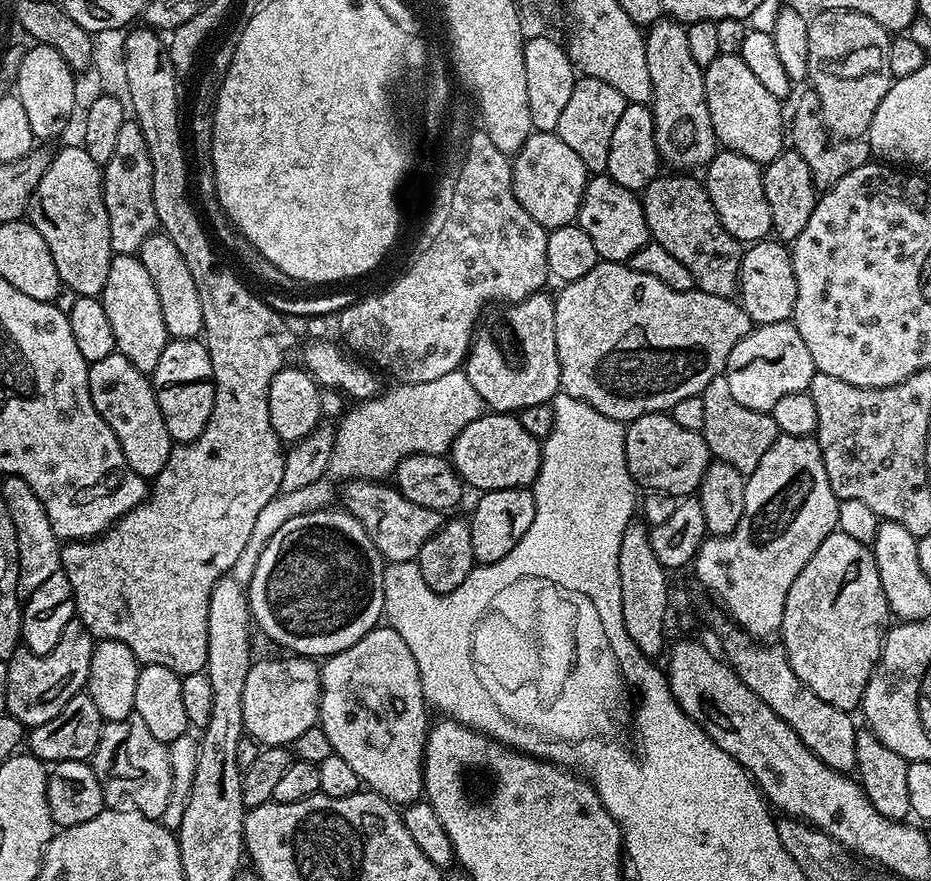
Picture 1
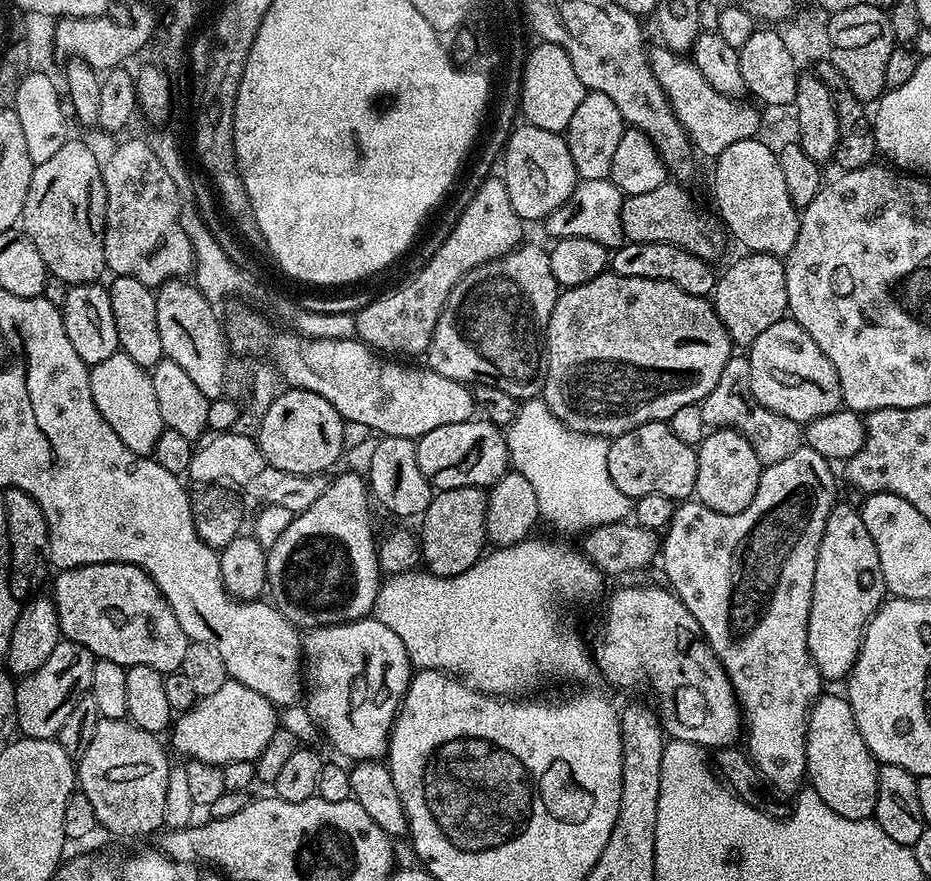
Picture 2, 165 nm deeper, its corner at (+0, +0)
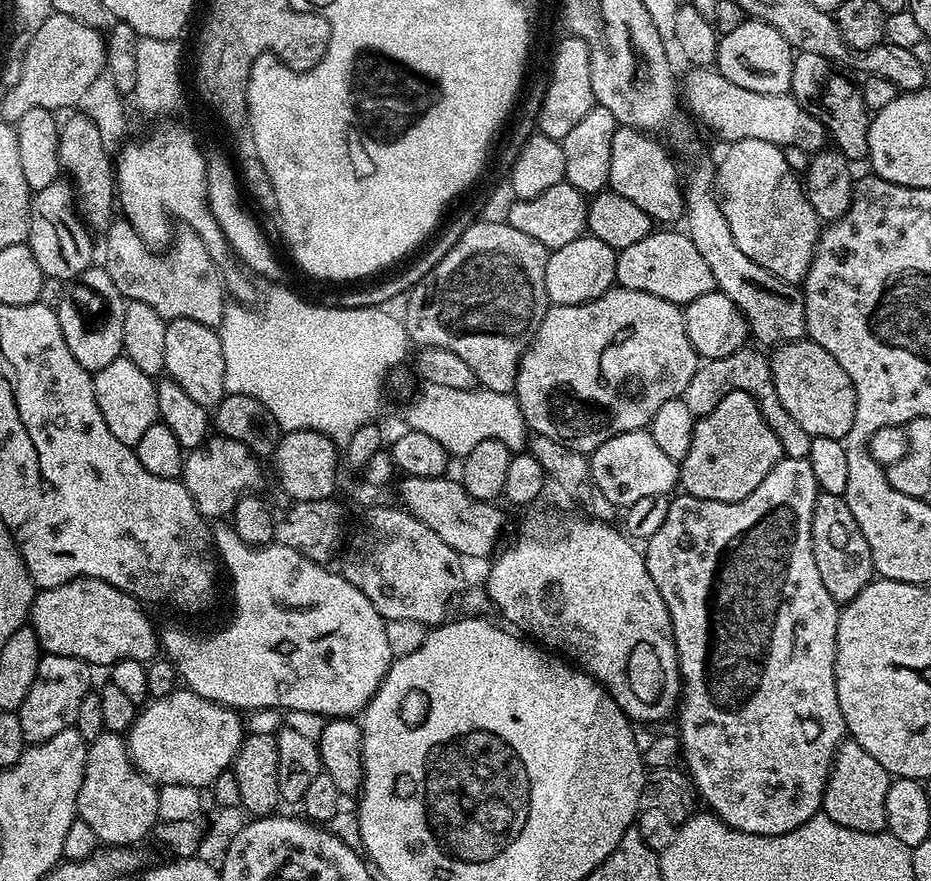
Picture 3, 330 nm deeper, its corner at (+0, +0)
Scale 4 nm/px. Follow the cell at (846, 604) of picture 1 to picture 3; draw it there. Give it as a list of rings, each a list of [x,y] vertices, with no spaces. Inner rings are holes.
[[[829,492],[817,495],[812,515],[812,553],[814,566],[818,566],[818,574],[822,578],[822,586],[830,590],[836,603],[841,606],[854,599],[874,579],[870,546],[866,546],[862,526],[858,526],[843,496]]]

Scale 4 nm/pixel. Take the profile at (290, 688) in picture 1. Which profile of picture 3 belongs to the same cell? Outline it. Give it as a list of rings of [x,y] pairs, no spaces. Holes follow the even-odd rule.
[[[180,686],[176,691],[166,694],[165,696],[155,697],[151,702],[145,703],[139,709],[136,722],[128,729],[126,733],[126,743],[128,746],[129,757],[141,776],[155,782],[157,785],[163,786],[165,784],[181,784],[182,786],[190,786],[197,790],[207,789],[214,782],[214,778],[218,778],[218,774],[229,771],[232,766],[232,761],[236,758],[236,752],[240,749],[240,744],[243,742],[246,735],[246,724],[242,719],[241,713],[235,708],[227,708],[225,704],[215,704],[213,700],[202,698],[198,694],[188,691],[187,688]]]

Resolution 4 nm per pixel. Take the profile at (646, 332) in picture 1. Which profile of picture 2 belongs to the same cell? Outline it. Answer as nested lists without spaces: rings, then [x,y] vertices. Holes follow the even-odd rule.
[[[606,270],[598,278],[590,278],[590,282],[582,282],[582,286],[563,289],[557,295],[556,305],[550,314],[548,331],[546,333],[546,363],[542,368],[542,399],[544,405],[552,411],[566,427],[574,432],[585,432],[591,436],[615,438],[626,434],[626,430],[634,430],[634,426],[642,426],[651,420],[667,422],[681,406],[699,404],[714,390],[722,369],[734,354],[734,345],[726,326],[718,318],[711,299],[686,294],[678,286],[670,282],[662,282],[654,278],[626,278],[617,272]]]

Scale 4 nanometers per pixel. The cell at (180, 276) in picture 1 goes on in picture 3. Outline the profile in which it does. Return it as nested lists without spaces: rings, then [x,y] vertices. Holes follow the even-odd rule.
[[[178,318],[166,323],[166,362],[164,372],[167,379],[178,382],[198,406],[212,410],[223,399],[226,358],[222,354],[222,342],[217,329],[190,322],[190,318]]]

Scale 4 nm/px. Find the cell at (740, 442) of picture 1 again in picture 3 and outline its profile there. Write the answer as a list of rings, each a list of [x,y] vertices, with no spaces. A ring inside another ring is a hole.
[[[745,346],[734,350],[734,354],[726,354],[726,358],[714,358],[713,360],[704,360],[697,368],[694,378],[690,378],[690,386],[686,386],[682,399],[686,402],[690,414],[698,418],[710,414],[722,398],[731,392],[745,392],[758,402],[762,410],[762,418],[774,430],[778,442],[782,446],[784,456],[790,460],[806,460],[810,454],[810,442],[812,436],[794,422],[794,417],[786,411],[786,406],[778,400],[778,390],[774,390],[774,378],[772,377],[772,366],[767,355],[755,352],[752,346]]]

